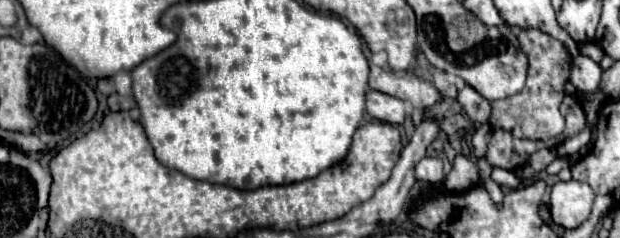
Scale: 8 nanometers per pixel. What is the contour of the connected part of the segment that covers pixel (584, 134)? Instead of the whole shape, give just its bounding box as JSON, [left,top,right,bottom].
[557,123,591,157]

